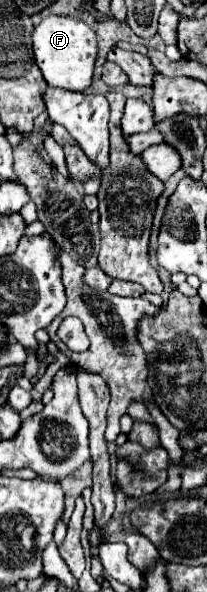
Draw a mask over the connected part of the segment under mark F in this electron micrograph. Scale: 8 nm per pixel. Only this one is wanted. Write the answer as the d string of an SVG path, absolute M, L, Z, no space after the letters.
M45 17L33 31L33 53L47 85L69 91L85 91L91 87L97 59L97 35L87 23L75 17Z

